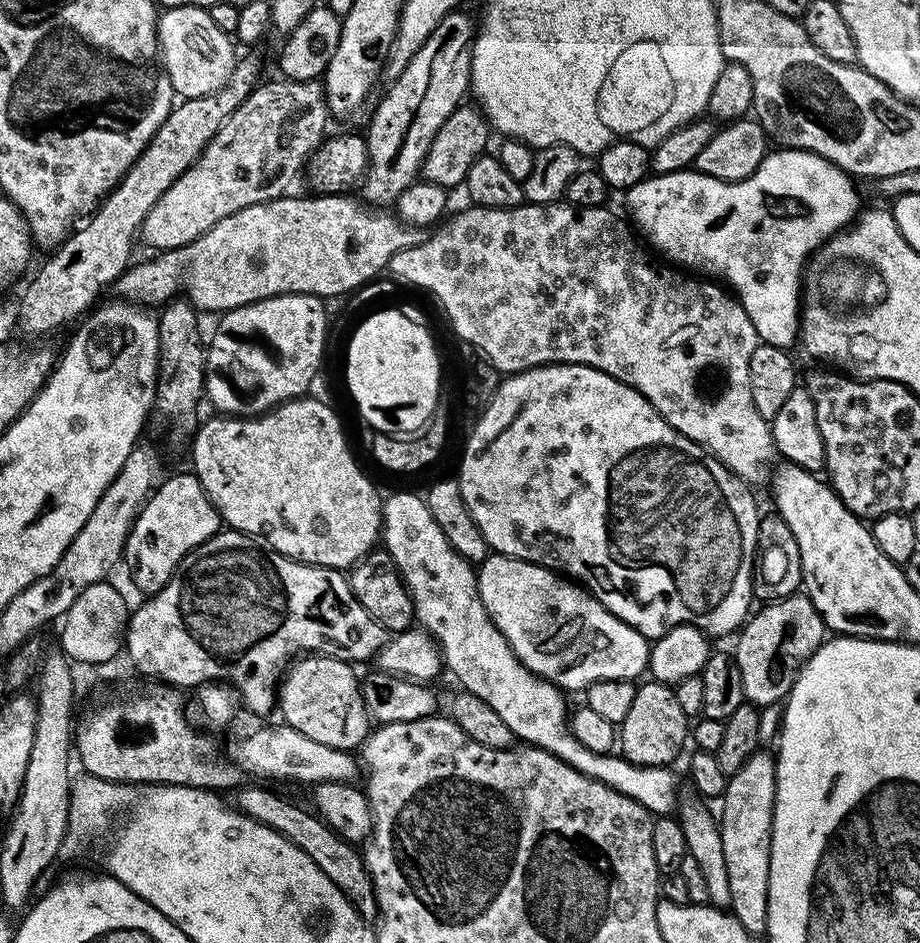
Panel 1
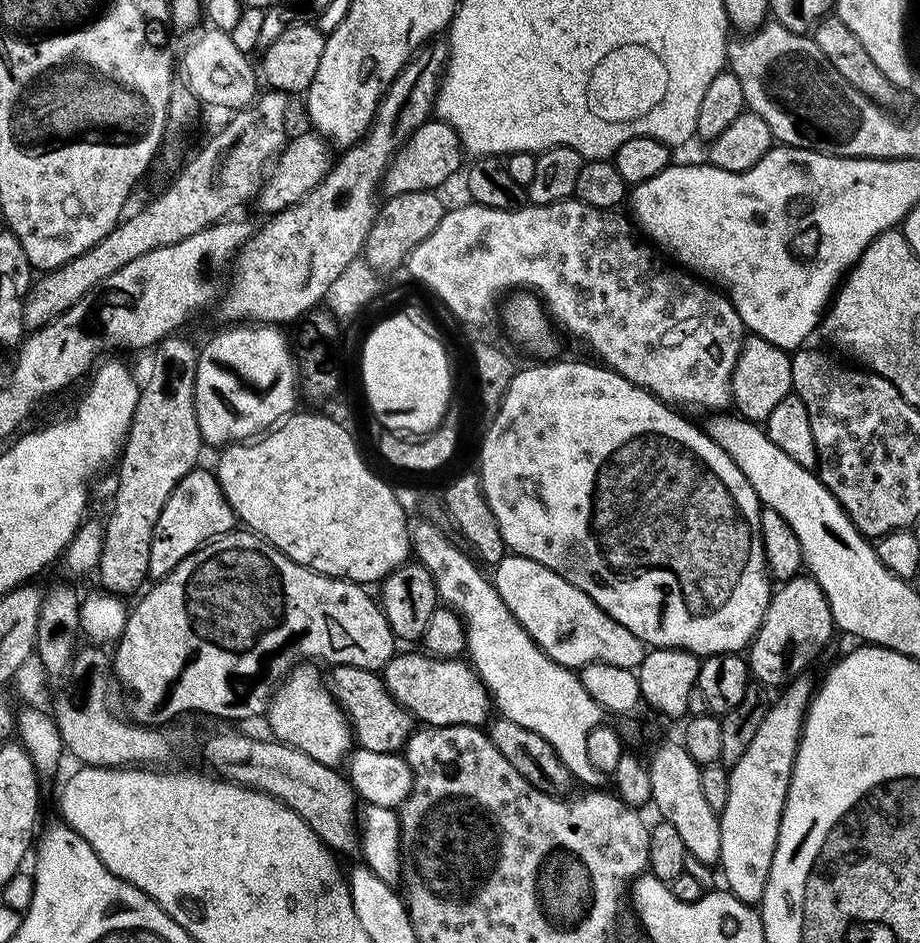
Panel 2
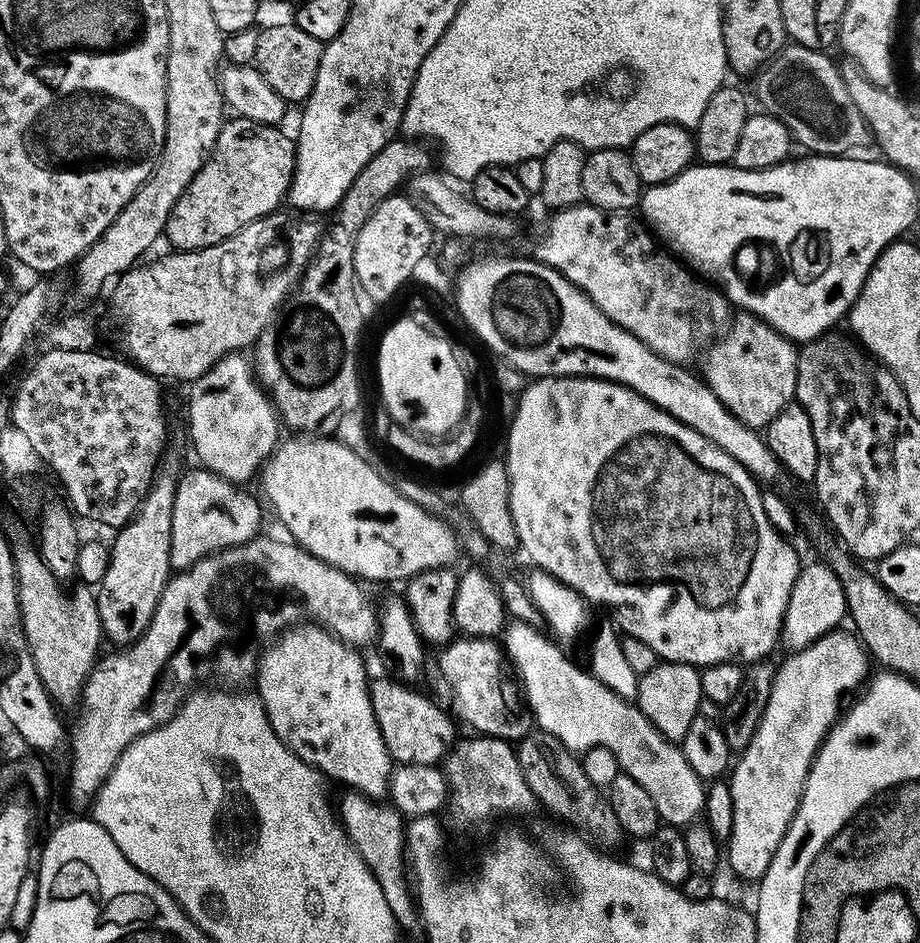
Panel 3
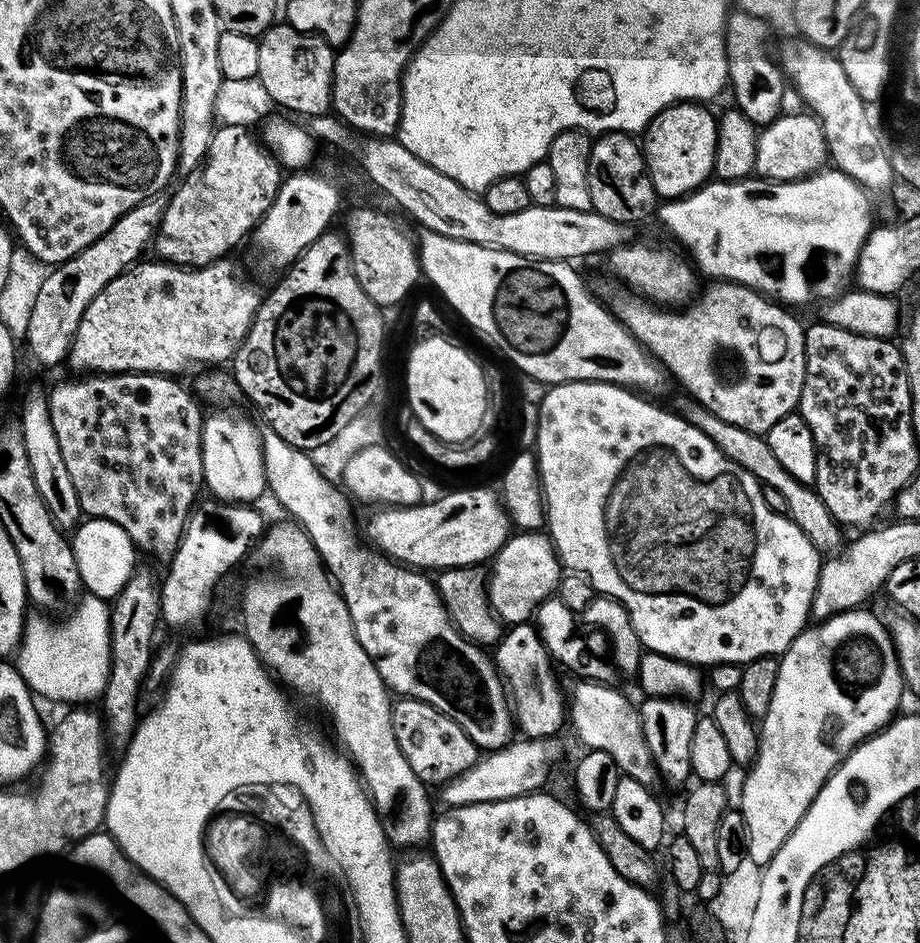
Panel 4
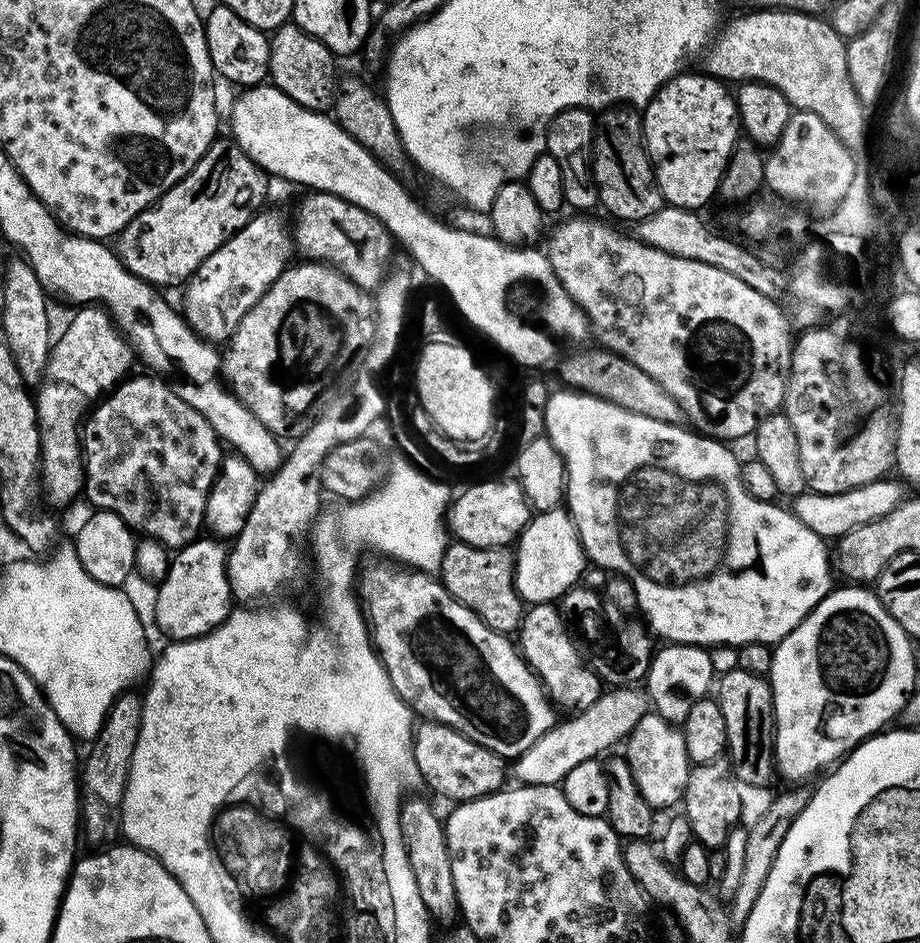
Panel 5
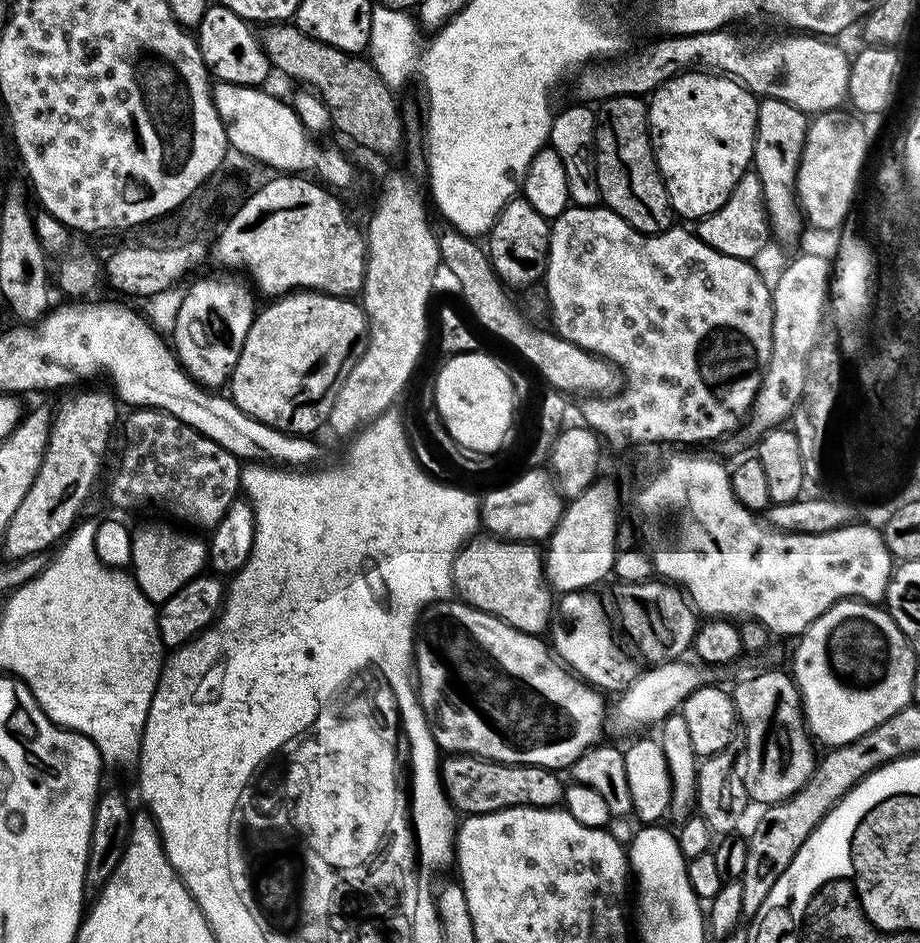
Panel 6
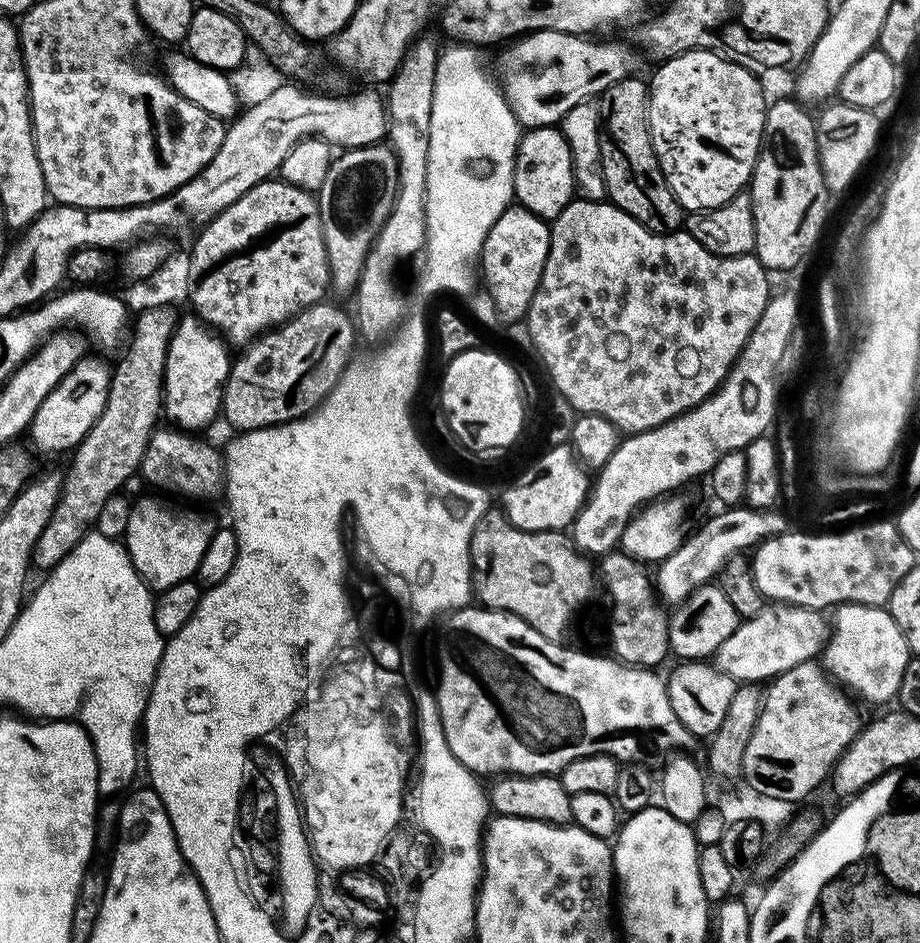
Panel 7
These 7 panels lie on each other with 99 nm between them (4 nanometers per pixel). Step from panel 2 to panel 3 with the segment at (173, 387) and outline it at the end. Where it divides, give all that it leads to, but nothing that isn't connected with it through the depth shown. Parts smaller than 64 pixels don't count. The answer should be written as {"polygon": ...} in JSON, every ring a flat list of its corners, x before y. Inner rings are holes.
{"polygon":[[172,466,163,467,153,479,135,515,115,533,116,538,110,544,108,566,95,595,103,635,109,641,112,639,116,646,135,644,136,639,148,629,164,587,171,579,169,554,178,484,178,471]]}

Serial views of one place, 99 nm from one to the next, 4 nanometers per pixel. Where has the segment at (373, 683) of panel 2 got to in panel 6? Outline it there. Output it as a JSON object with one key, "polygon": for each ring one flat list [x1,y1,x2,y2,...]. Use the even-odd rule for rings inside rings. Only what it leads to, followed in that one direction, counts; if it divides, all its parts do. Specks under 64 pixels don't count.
{"polygon":[[448,754,439,761,440,782,457,813,481,816,507,808,555,808,564,799,565,781,560,781,555,771,533,764,499,764,497,760,482,760,467,754]]}

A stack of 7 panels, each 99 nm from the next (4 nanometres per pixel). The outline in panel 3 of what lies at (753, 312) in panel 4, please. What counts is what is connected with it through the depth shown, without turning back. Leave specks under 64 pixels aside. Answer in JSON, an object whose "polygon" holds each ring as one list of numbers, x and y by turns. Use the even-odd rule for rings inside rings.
{"polygon":[[743,310,737,313,731,317,727,331,707,345,702,379,742,423,760,430,787,404,793,403,798,348,787,336,752,313]]}

